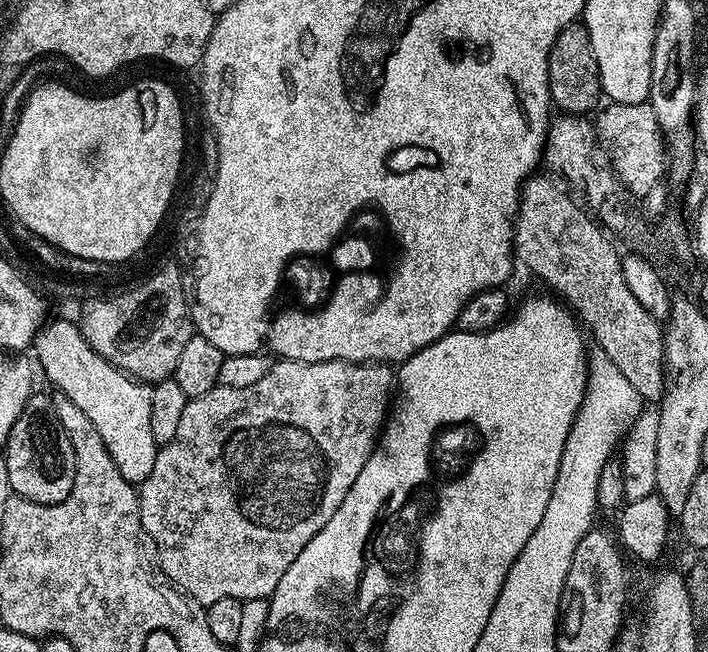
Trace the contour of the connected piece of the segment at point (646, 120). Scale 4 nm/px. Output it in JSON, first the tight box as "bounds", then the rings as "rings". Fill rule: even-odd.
{"bounds":[594,102,670,198],"rings":[[[647,102],[643,104],[614,104],[609,103],[608,108],[599,109],[600,117],[595,117],[594,127],[603,151],[610,161],[610,167],[620,178],[621,184],[629,193],[632,192],[637,198],[643,198],[651,189],[665,179],[664,171],[670,168],[670,152],[664,141],[664,133],[658,126],[658,118],[654,118],[654,110]]]}

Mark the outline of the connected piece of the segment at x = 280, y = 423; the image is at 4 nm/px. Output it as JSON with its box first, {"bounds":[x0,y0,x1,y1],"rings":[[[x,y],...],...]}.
{"bounds":[138,359,394,606],"rings":[[[281,359],[276,363],[269,367],[266,378],[262,378],[262,382],[254,382],[254,386],[245,388],[217,386],[204,396],[189,399],[188,405],[182,410],[182,418],[178,422],[176,439],[157,451],[156,461],[150,474],[138,488],[140,527],[155,542],[156,551],[160,557],[160,567],[181,592],[195,598],[204,606],[218,602],[227,596],[241,602],[271,597],[282,574],[286,574],[286,570],[296,561],[301,550],[324,529],[326,522],[330,522],[330,518],[352,489],[352,484],[374,451],[374,445],[381,435],[382,425],[386,420],[384,411],[388,408],[388,387],[391,384],[393,387],[394,384],[394,376],[384,369],[387,367],[376,362],[345,362],[343,360],[326,360],[323,364],[307,364],[301,360]]]}

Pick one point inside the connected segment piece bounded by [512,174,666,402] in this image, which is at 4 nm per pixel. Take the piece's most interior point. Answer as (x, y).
(553, 237)

